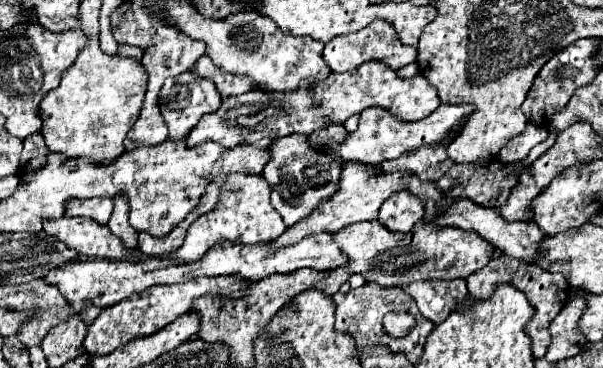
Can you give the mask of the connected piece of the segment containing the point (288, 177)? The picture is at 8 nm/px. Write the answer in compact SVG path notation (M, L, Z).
M293 133L289 137L273 139L267 149L273 149L273 157L269 159L269 165L265 165L261 175L271 185L271 205L283 217L287 227L307 217L319 205L319 201L331 197L337 191L341 167L325 153L309 147L305 135Z

